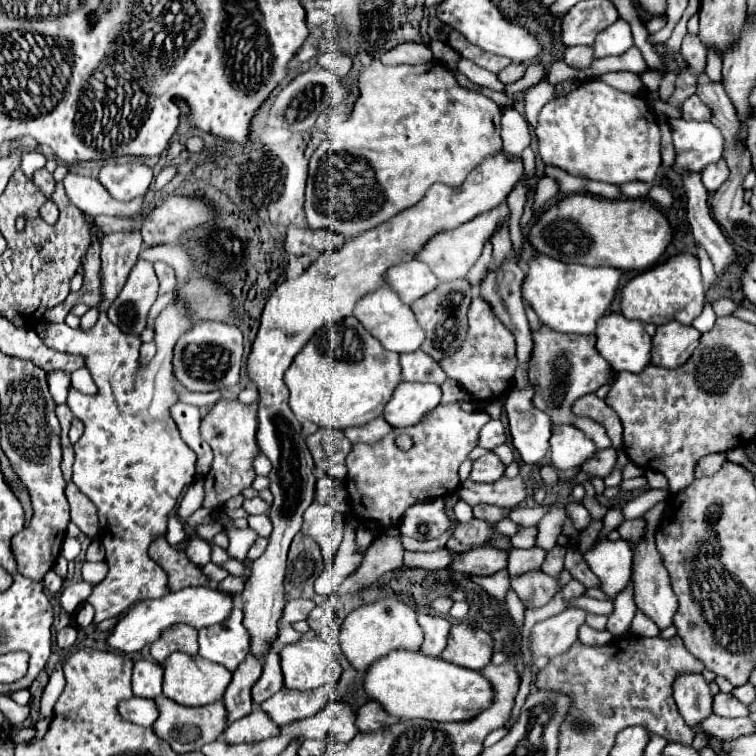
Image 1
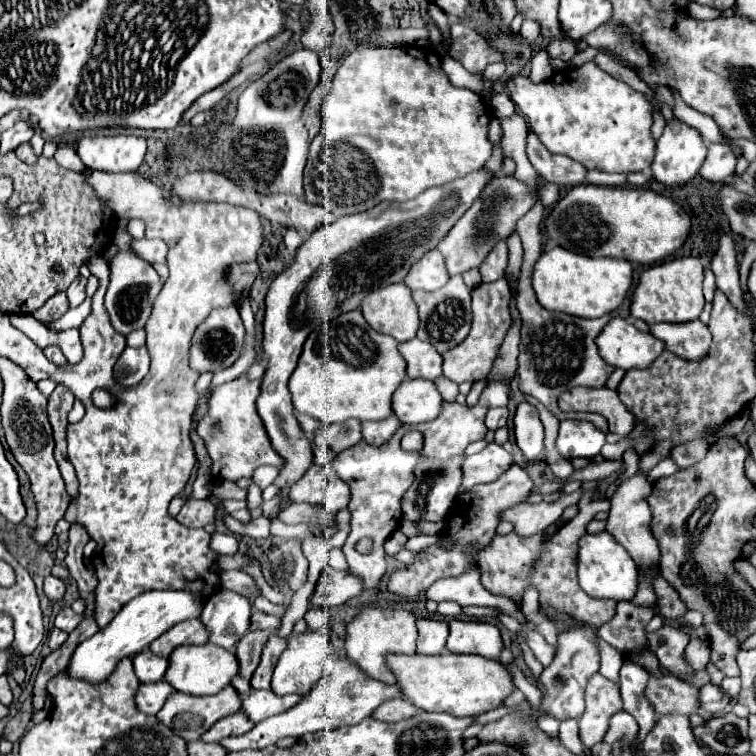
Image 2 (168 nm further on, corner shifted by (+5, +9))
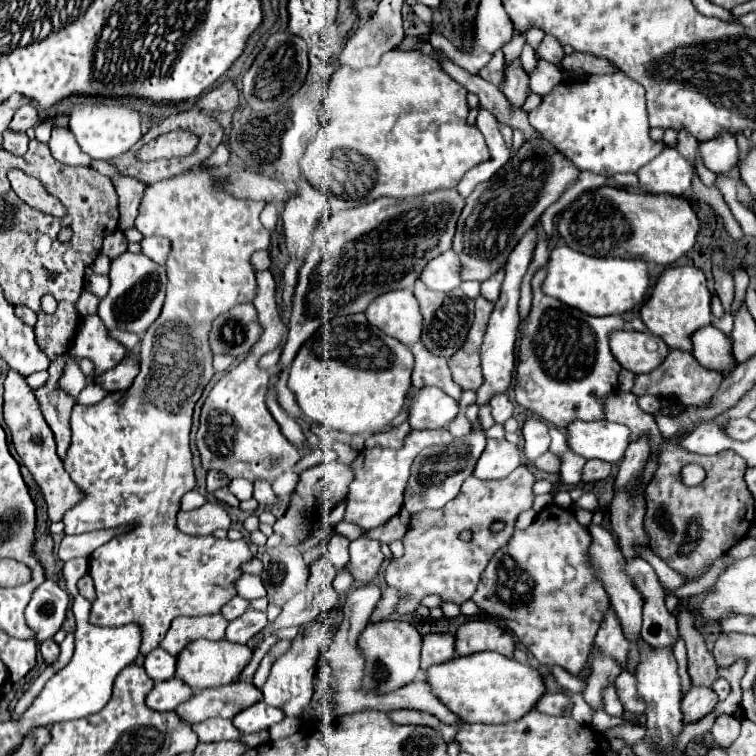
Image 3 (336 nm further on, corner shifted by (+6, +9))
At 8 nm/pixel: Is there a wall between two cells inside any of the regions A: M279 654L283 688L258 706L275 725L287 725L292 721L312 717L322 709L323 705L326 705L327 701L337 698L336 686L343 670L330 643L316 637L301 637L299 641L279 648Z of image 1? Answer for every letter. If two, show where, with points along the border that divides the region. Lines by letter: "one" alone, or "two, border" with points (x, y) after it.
A: two, border (283, 688), (290, 688), (294, 691), (311, 691), (326, 684), (335, 688)

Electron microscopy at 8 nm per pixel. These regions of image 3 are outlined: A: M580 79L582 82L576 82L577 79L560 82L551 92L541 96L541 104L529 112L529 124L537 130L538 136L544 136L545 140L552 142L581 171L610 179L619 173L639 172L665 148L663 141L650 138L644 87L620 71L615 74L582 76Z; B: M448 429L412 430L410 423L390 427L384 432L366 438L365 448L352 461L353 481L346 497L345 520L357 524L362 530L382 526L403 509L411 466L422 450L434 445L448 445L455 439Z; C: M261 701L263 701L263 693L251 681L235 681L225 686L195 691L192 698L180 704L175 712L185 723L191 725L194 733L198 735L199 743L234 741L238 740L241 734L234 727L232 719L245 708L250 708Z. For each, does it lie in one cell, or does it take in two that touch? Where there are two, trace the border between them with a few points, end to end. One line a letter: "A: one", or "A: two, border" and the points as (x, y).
A: one
B: two, border (411, 429), (407, 433), (402, 447), (391, 448), (377, 445), (365, 447)
C: two, border (231, 719), (212, 717), (191, 725)

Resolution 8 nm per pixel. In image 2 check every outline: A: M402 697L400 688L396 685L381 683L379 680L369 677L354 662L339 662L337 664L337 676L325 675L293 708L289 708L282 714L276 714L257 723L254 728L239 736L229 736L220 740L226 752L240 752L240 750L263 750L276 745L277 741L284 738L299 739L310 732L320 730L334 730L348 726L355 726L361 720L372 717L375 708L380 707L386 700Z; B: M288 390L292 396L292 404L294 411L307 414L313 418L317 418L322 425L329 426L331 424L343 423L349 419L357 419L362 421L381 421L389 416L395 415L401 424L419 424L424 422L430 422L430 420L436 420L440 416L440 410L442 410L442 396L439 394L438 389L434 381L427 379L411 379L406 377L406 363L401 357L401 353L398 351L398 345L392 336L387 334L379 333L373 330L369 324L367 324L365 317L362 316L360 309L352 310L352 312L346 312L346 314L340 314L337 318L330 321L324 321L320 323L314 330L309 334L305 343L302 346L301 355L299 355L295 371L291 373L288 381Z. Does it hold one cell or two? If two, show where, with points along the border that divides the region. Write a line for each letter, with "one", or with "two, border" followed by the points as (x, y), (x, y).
A: one
B: two, border (406, 377), (398, 384), (391, 395), (390, 407), (392, 414)

